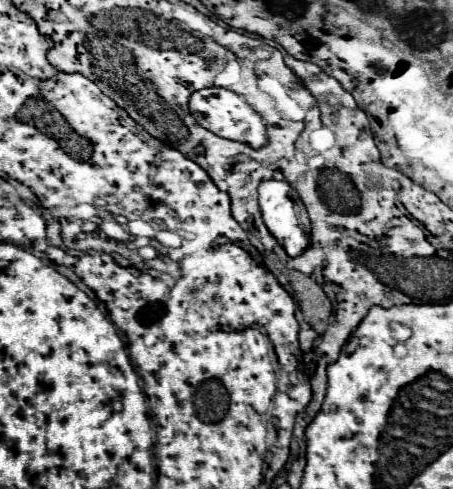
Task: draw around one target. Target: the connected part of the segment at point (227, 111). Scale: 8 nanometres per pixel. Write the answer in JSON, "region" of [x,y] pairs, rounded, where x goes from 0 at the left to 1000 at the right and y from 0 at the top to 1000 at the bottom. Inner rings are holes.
{"region":[[[494,178],[442,182],[442,186],[424,190],[415,215],[419,215],[419,227],[433,235],[433,247],[486,280],[552,292],[556,301],[578,301],[587,292],[583,243],[539,207],[539,198],[521,194],[508,182],[494,182]],[[437,231],[446,231],[450,237],[437,239]]]}

